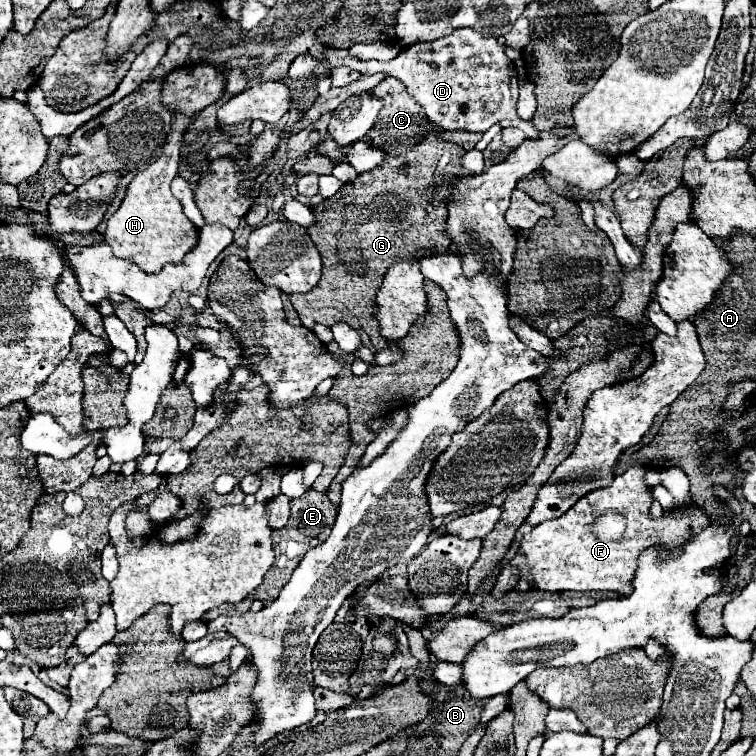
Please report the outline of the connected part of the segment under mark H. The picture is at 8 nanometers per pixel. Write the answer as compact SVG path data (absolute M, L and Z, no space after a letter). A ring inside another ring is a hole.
M177 114L173 128L167 136L167 146L163 154L141 174L133 178L127 188L127 194L119 206L119 210L109 218L105 242L111 246L113 254L119 258L133 260L145 272L161 272L163 264L167 262L181 262L183 256L197 244L197 228L185 218L181 204L171 194L171 180L177 176L179 168L179 150L183 144L185 130L193 116Z

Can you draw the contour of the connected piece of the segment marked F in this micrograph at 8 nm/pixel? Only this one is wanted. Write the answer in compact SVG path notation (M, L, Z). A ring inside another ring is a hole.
M633 466L633 468L629 468L625 474L615 476L615 480L613 480L613 484L611 484L609 488L589 492L587 496L581 498L581 502L577 502L573 508L569 508L563 516L559 516L559 518L555 518L555 520L547 520L547 522L535 526L529 534L523 536L523 540L521 540L521 550L523 550L523 554L525 554L525 560L527 560L529 566L531 566L531 582L533 582L535 588L547 590L547 592L563 592L563 590L577 590L577 592L583 592L583 590L613 590L613 592L619 592L619 594L623 594L623 596L629 596L629 594L633 592L631 580L633 580L633 574L635 574L635 570L637 570L637 558L639 558L639 554L641 554L643 550L647 550L647 548L651 548L651 546L657 546L657 548L663 548L667 556L669 556L669 552L671 552L671 556L675 556L675 558L681 556L681 546L683 546L689 538L693 538L695 534L699 534L705 526L709 526L709 516L707 516L703 510L695 508L695 512L693 512L691 516L685 516L685 518L681 518L681 516L673 518L673 514L669 514L669 512L663 514L661 518L651 518L651 512L649 512L649 510L651 510L651 494L649 494L649 490L647 490L647 486L645 486L645 474L647 470L648 468L645 468L645 466Z

